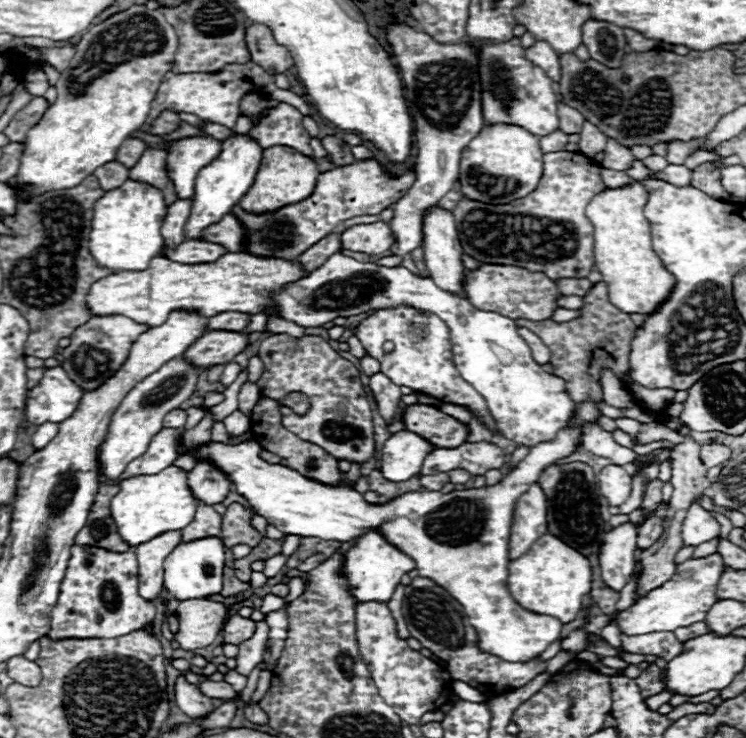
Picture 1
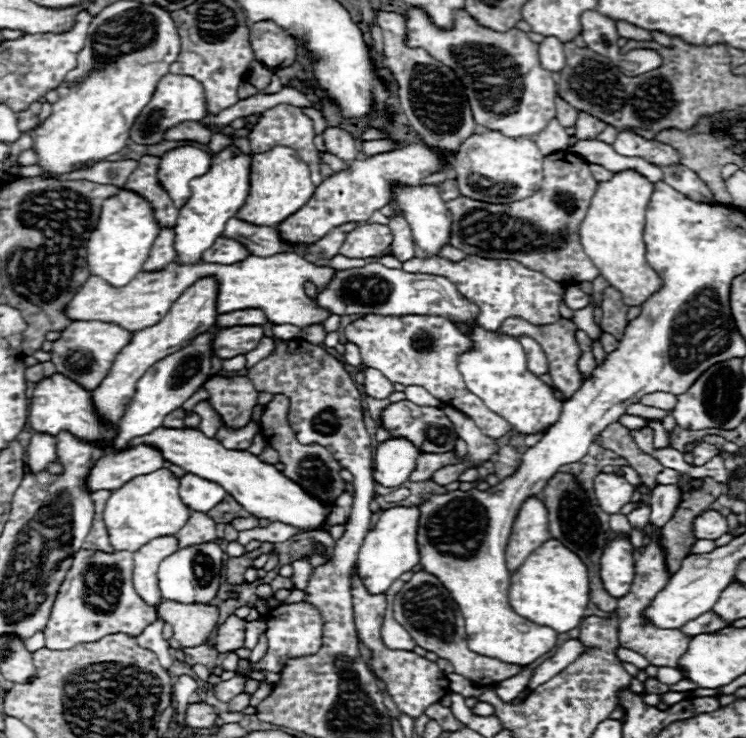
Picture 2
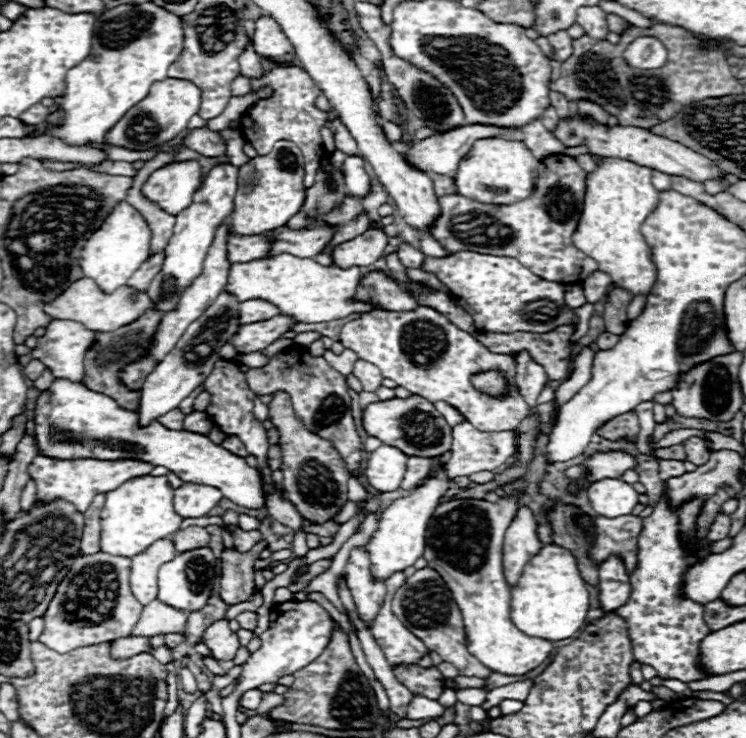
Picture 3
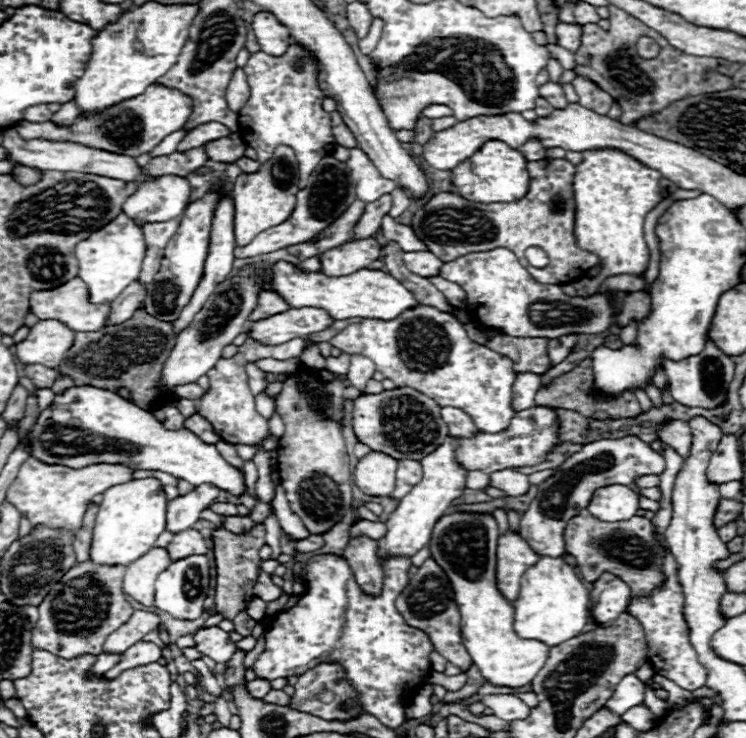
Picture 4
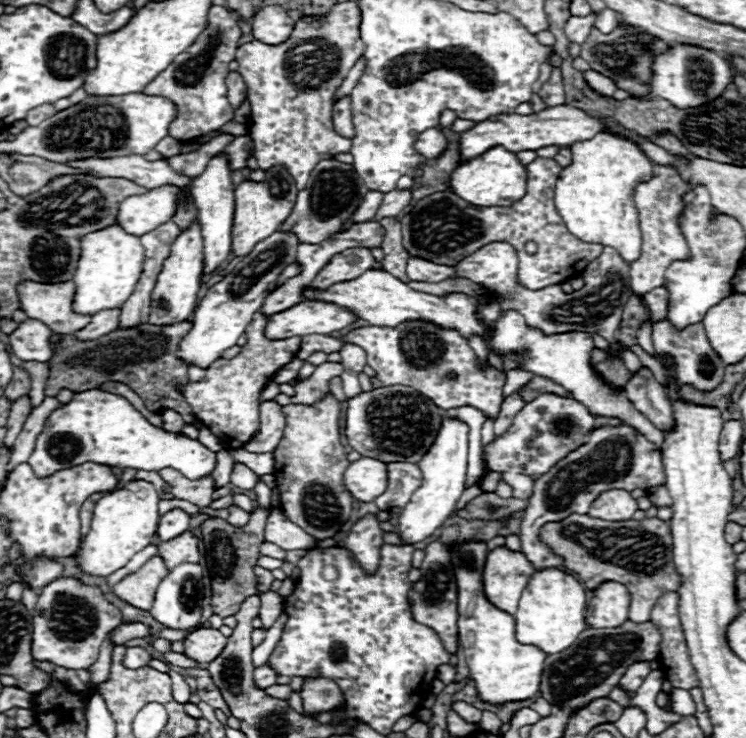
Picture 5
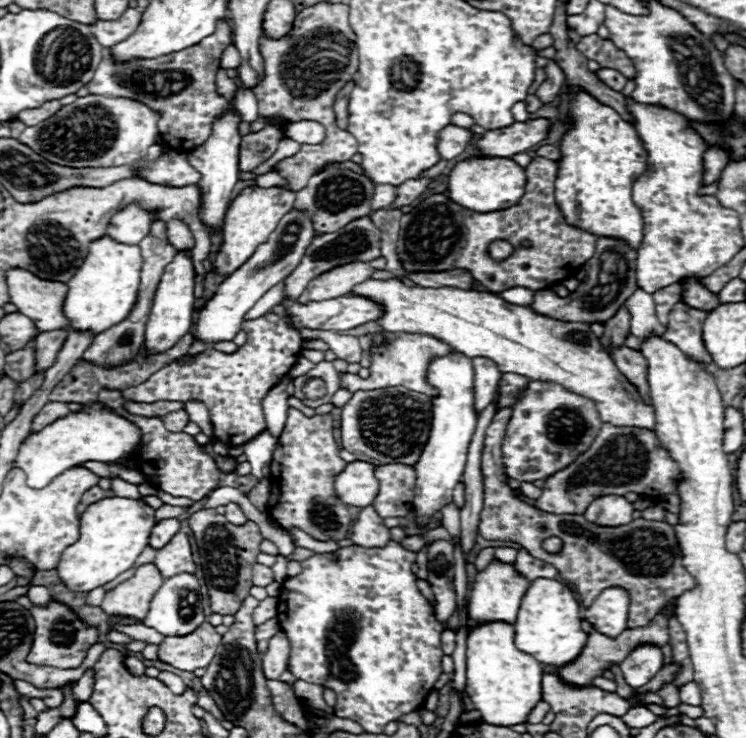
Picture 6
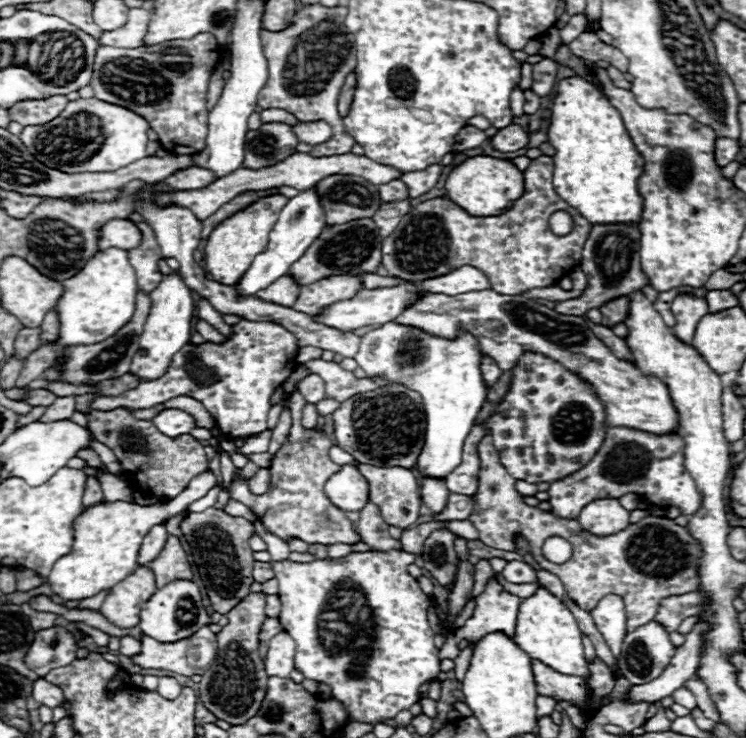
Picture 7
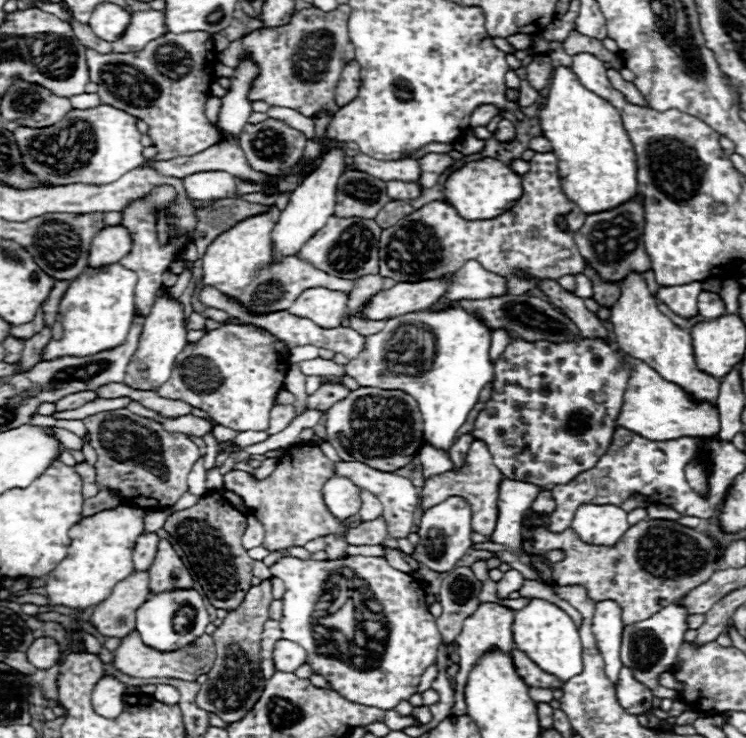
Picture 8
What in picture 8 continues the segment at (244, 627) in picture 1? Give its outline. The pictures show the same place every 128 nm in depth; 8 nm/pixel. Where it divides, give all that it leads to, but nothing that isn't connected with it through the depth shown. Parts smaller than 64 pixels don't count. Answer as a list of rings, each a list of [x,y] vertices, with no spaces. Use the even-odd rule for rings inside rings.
[[[132,632],[130,636],[122,638],[120,646],[114,650],[114,668],[126,676],[132,678],[174,678],[184,682],[196,682],[200,674],[206,674],[216,658],[216,646],[212,642],[212,636],[204,634],[200,636],[190,648],[180,648],[178,652],[154,652],[154,648],[146,648],[138,636],[138,632]]]

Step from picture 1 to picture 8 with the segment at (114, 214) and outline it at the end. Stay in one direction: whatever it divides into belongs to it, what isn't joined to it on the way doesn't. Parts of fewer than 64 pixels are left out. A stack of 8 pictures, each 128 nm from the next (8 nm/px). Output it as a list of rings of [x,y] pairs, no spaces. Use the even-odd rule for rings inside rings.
[[[120,264],[106,268],[86,268],[62,298],[56,322],[52,324],[52,338],[42,350],[42,360],[56,360],[64,356],[94,356],[98,352],[120,346],[126,340],[134,318],[134,286],[136,274]]]

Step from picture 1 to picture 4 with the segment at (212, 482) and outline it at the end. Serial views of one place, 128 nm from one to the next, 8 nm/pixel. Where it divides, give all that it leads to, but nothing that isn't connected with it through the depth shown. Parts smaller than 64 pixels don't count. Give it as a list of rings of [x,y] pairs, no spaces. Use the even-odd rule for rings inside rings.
[[[202,484],[188,496],[178,496],[168,502],[166,508],[166,530],[178,534],[192,528],[200,520],[200,512],[218,498],[220,490],[214,484]]]

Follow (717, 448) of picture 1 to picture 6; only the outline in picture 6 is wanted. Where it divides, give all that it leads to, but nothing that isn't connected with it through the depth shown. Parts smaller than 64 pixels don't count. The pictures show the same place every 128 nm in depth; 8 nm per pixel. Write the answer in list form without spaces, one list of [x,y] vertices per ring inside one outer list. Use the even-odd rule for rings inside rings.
[[[628,346],[614,348],[610,352],[614,364],[618,370],[638,388],[640,396],[650,404],[650,392],[648,392],[648,380],[646,380],[646,360],[638,350],[632,350]]]

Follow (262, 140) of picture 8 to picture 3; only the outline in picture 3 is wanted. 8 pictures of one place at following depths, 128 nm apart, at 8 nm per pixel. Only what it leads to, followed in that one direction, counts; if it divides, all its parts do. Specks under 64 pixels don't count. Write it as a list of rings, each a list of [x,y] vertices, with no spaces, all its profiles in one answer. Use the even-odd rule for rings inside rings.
[[[206,128],[194,130],[186,140],[184,146],[200,152],[202,156],[216,158],[216,156],[226,156],[226,144],[224,138],[218,132],[210,132]]]

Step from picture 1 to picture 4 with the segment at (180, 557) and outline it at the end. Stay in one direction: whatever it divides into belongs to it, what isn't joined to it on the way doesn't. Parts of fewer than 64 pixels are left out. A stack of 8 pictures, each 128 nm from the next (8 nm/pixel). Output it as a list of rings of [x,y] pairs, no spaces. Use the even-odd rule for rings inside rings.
[[[188,556],[186,560],[176,560],[162,572],[156,580],[156,608],[178,620],[196,620],[202,616],[204,600],[210,588],[210,564],[206,556]]]

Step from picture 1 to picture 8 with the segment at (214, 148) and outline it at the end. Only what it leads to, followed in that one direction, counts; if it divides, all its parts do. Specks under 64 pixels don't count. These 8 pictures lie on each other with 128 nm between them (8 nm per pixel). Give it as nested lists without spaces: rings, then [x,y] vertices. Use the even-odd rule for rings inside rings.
[[[108,226],[94,236],[90,242],[90,254],[88,254],[88,266],[100,268],[114,262],[120,262],[132,248],[130,234],[122,226]]]

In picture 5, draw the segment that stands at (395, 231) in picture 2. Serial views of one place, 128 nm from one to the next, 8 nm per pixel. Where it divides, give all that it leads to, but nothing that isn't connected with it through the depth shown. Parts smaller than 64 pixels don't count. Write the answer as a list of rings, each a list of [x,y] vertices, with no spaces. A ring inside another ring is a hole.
[[[408,260],[406,266],[408,278],[416,280],[416,282],[442,282],[448,278],[458,278],[452,266],[442,266],[442,264],[430,264],[428,260]]]

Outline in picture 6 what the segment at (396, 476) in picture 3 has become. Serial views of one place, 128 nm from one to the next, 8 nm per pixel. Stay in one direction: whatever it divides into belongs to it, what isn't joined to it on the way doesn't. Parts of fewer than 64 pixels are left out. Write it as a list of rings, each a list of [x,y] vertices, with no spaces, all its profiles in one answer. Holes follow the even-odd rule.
[[[350,462],[334,480],[336,496],[348,506],[370,506],[378,494],[378,480],[374,480],[374,466],[368,462]]]

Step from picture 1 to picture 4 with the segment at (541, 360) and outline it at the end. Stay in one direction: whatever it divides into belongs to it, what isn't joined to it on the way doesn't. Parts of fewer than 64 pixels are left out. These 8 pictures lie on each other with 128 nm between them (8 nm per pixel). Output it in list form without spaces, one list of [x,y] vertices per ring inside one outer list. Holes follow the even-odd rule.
[[[518,374],[516,376],[516,382],[512,386],[512,406],[514,406],[514,412],[520,412],[520,410],[526,410],[530,406],[534,406],[534,394],[538,392],[542,384],[542,378],[538,374]]]

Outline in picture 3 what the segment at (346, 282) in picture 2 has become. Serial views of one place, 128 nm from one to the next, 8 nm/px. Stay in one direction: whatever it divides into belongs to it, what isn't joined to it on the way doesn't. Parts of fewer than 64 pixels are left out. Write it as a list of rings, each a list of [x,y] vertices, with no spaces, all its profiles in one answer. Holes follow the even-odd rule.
[[[372,272],[368,276],[364,276],[362,280],[362,288],[358,290],[356,298],[372,298],[376,302],[380,302],[386,310],[412,310],[418,304],[412,300],[412,296],[408,296],[406,292],[402,292],[398,288],[398,284],[384,276],[382,272]]]

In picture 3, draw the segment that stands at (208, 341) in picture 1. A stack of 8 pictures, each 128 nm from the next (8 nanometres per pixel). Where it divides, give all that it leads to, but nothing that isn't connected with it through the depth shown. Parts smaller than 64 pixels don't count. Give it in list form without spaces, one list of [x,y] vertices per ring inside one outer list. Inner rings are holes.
[[[282,314],[270,320],[244,324],[242,328],[238,328],[238,336],[234,336],[232,344],[236,346],[238,352],[244,352],[244,354],[264,350],[272,342],[284,338],[296,324],[298,322],[292,316],[282,316]]]

